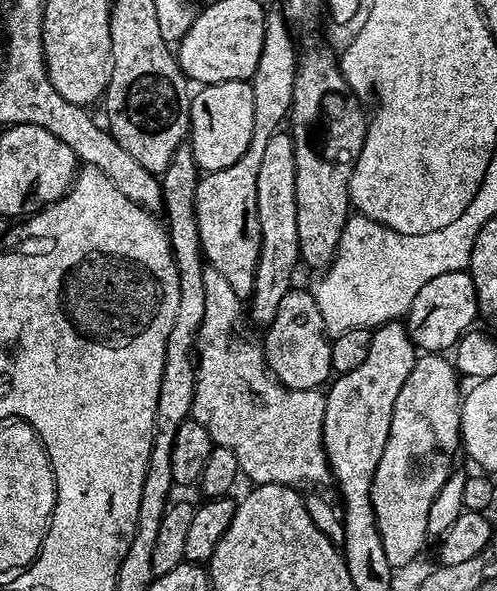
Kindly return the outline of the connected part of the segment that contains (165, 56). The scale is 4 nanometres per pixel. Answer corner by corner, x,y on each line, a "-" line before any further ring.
165,39
151,41
151,45
147,45
147,53
131,53
131,57
127,57
127,49
123,49
123,45
119,45
119,49
111,49
110,81
103,96
109,123
107,129
114,140
150,173
162,175
168,169
173,155
188,134
191,95
187,93
187,88
189,85
178,58

